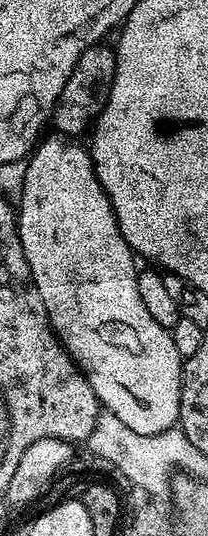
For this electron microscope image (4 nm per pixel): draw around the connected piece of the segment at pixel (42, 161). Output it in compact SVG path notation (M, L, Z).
M54 136L55 138L47 138L44 137L42 141L38 143L32 149L29 157L26 159L27 167L25 168L25 180L23 181L23 190L19 194L17 199L17 225L19 227L19 239L21 240L21 248L25 252L25 260L29 264L29 272L33 276L33 280L35 281L35 287L37 288L37 292L41 296L41 304L45 304L45 312L49 316L49 320L51 321L51 328L55 331L55 334L59 338L59 343L63 345L63 349L70 354L71 358L75 362L76 366L78 366L79 370L87 377L89 380L89 384L93 388L93 392L99 398L99 405L102 409L108 410L109 412L113 412L113 416L117 416L117 420L122 420L122 422L129 428L133 428L133 432L141 432L145 436L153 436L157 432L165 432L169 429L169 427L176 425L179 420L179 397L181 396L181 376L183 375L183 363L184 359L177 352L177 344L173 344L173 336L171 335L170 330L166 330L161 324L157 324L157 320L153 320L153 316L149 316L148 310L145 308L145 304L141 304L141 292L137 292L137 280L139 279L139 270L137 269L137 265L135 266L135 262L137 263L136 255L132 254L131 249L129 248L129 244L124 238L121 236L121 228L117 224L117 220L115 219L115 209L111 207L111 201L109 200L109 196L104 190L101 188L101 184L97 180L97 176L95 175L95 166L91 162L91 156L86 145L83 146L82 141L76 140L71 136Z

